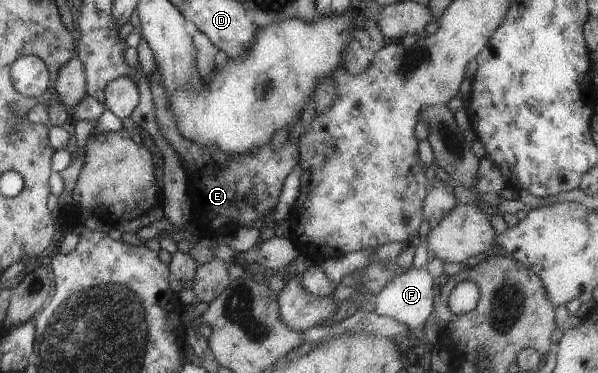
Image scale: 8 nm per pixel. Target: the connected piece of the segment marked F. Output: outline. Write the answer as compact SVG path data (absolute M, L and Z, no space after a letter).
M423 266L418 270L399 273L378 293L372 295L371 300L375 303L372 314L383 316L383 318L391 317L399 323L406 324L416 338L427 347L427 343L423 341L422 330L426 318L432 312L433 286L433 278Z

